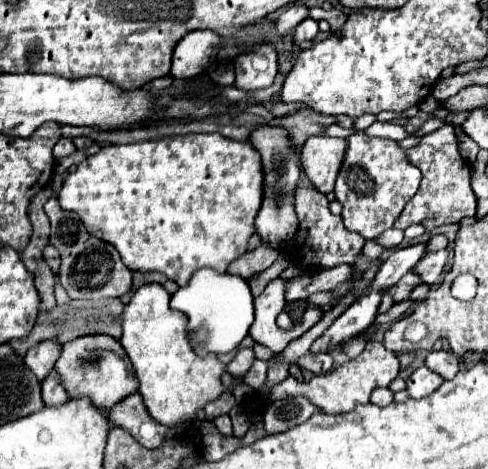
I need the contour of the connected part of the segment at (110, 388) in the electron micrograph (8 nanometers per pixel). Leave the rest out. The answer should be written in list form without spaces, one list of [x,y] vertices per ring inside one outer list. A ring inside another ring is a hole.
[[[105,334],[81,336],[73,342],[65,342],[61,346],[61,356],[55,362],[55,372],[59,382],[67,390],[69,398],[87,396],[91,404],[99,410],[111,410],[117,402],[137,392],[137,378],[133,374],[129,356],[125,354],[119,340]]]

